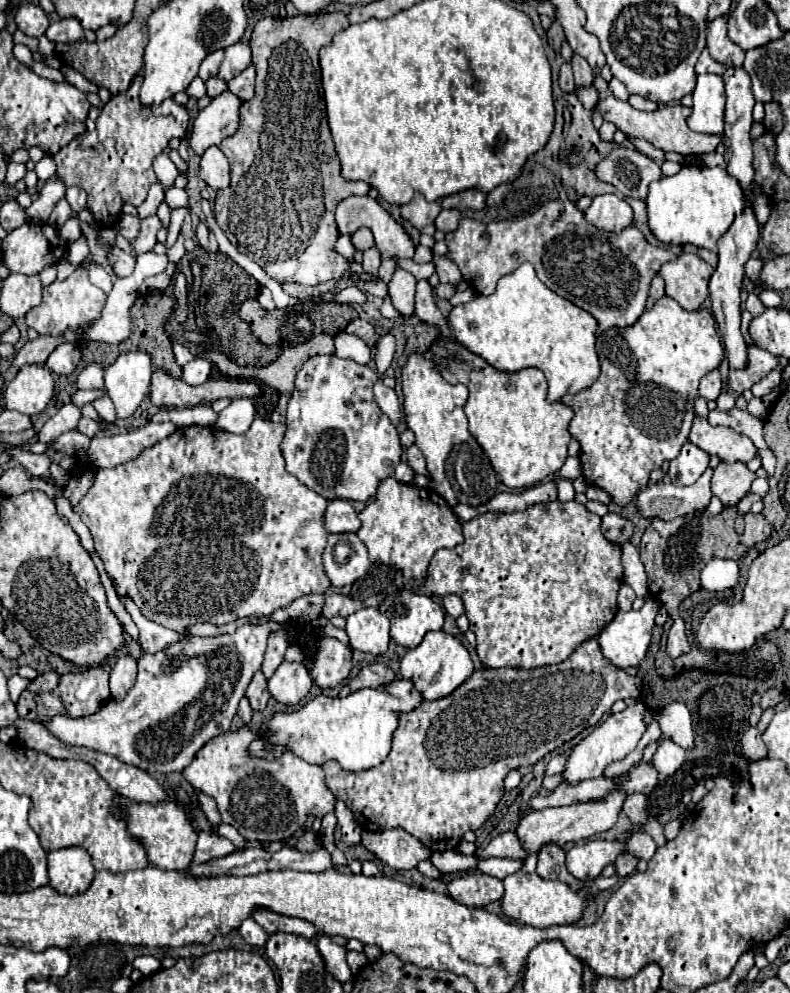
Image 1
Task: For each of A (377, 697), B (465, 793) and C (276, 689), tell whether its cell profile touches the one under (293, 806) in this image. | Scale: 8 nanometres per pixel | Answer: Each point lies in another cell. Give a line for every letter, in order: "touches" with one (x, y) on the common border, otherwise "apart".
A: touches (281, 756)
B: touches (326, 783)
C: apart

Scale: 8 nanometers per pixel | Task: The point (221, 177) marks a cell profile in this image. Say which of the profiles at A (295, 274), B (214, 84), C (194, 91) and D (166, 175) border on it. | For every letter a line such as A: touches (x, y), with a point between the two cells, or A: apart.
A: touches (229, 168)
B: apart
C: apart
D: apart

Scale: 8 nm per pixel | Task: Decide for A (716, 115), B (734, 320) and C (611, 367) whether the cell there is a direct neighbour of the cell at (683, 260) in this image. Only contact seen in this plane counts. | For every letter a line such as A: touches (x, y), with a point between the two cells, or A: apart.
A: apart
B: touches (708, 282)
C: touches (680, 304)

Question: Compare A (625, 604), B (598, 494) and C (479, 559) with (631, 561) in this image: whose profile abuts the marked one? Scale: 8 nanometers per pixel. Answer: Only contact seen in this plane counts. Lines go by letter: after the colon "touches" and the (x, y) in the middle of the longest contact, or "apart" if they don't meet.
A: touches (630, 588)
B: apart
C: touches (621, 564)

